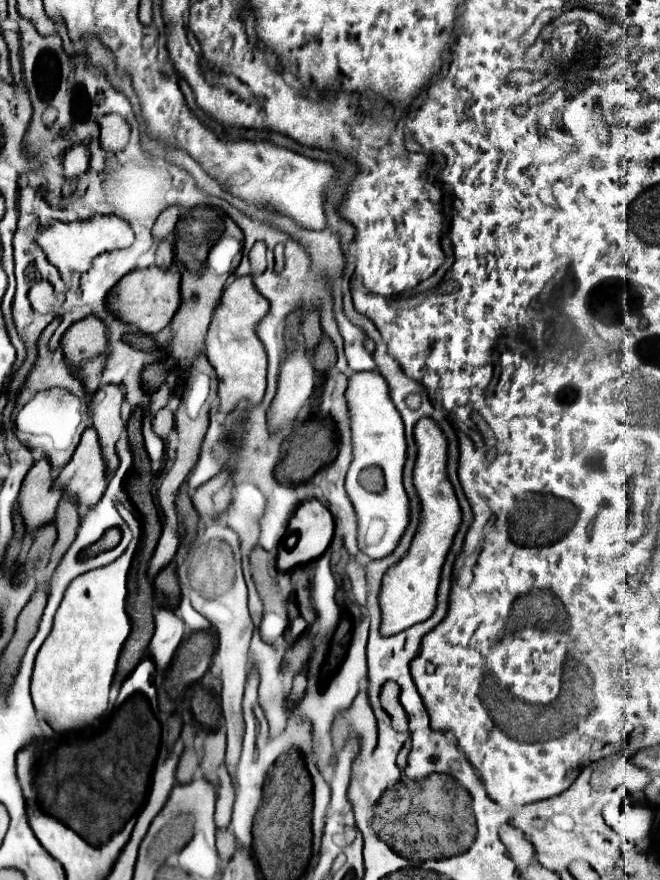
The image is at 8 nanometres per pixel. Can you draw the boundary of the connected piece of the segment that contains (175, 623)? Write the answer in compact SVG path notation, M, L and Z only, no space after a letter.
M160 605L154 611L156 633L150 641L150 657L160 669L166 669L184 639L184 621L168 607Z

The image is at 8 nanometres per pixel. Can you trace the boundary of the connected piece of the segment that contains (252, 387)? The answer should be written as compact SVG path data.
M252 275L236 277L222 293L222 301L212 317L208 335L206 335L206 355L210 365L218 375L218 393L220 393L220 411L230 413L236 405L246 399L252 405L262 403L266 393L266 367L268 357L262 341L256 335L256 325L266 317L270 303L254 287Z

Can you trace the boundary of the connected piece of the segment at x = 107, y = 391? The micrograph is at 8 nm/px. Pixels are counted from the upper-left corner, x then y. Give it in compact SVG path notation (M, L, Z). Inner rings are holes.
M106 383L92 395L92 427L98 431L108 473L114 473L120 465L120 457L116 455L116 441L124 429L120 415L122 403L124 391L116 383Z

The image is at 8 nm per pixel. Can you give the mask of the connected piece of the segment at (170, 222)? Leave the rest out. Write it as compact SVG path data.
M168 207L156 221L154 225L154 237L156 241L162 241L166 239L172 231L174 231L174 225L178 221L178 215L180 215L180 207Z

